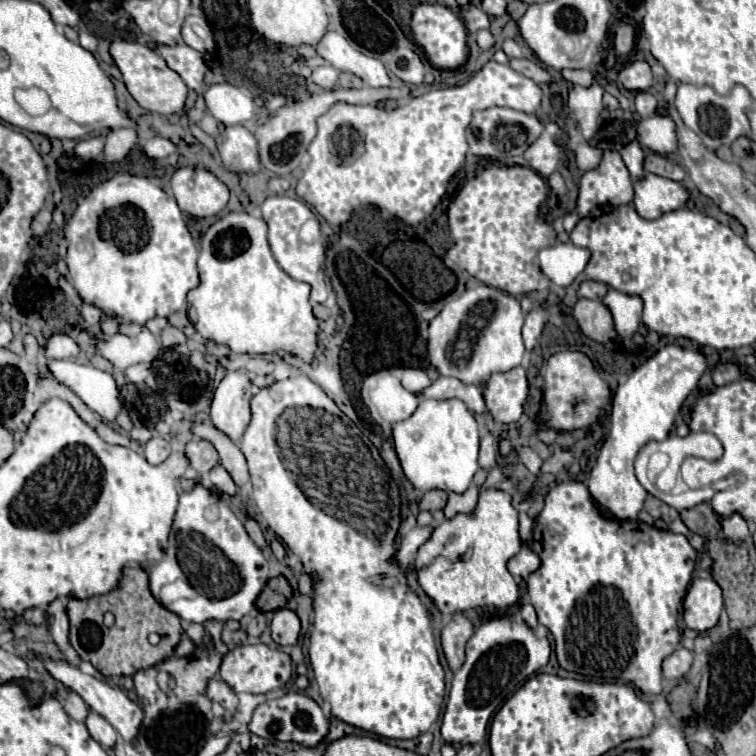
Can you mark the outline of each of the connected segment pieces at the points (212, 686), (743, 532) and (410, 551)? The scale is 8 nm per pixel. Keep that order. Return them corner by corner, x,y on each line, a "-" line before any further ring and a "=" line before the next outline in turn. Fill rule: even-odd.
212,678
208,682
208,698
224,706
226,712
234,712
238,706
236,692
232,692
232,688
228,688
228,684
224,684
220,678
=
738,514
722,520
722,532
724,532
724,536
726,536
728,540
732,540
732,542
742,542
742,540
746,540
748,534
750,534
750,532
748,532
748,524
746,524
744,518
740,518
=
420,526
412,528
412,530
400,540
398,550
396,550
396,554
392,556
392,562
396,562
396,564
404,570
404,568
414,560
414,554
416,554
416,550
420,548
420,544
424,544
424,540
428,540
430,532
432,532
430,526
428,526
428,528
420,528

